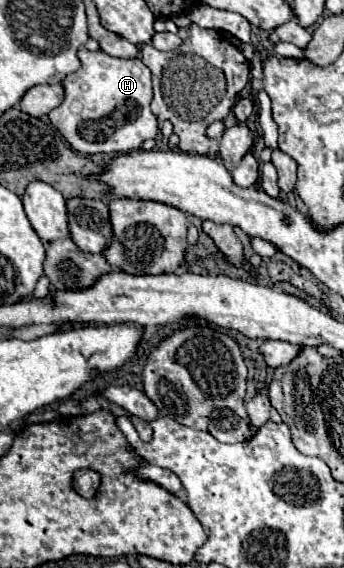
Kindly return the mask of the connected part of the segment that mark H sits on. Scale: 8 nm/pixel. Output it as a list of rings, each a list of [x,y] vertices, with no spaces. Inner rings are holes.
[[[85,47],[77,51],[77,57],[81,61],[81,67],[63,79],[65,99],[57,109],[49,113],[53,127],[61,131],[61,135],[71,143],[71,147],[85,155],[127,153],[133,149],[141,149],[141,145],[147,139],[155,139],[159,133],[159,127],[157,127],[157,117],[151,113],[151,107],[149,107],[153,99],[149,67],[139,57],[119,59],[103,51],[87,51]]]

